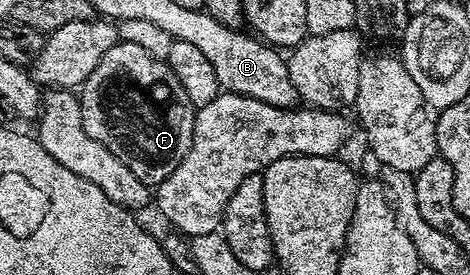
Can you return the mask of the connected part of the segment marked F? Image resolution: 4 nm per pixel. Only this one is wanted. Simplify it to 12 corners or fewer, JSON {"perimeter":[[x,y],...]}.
{"perimeter":[[119,40],[81,85],[85,134],[141,182],[189,154],[167,61]]}

